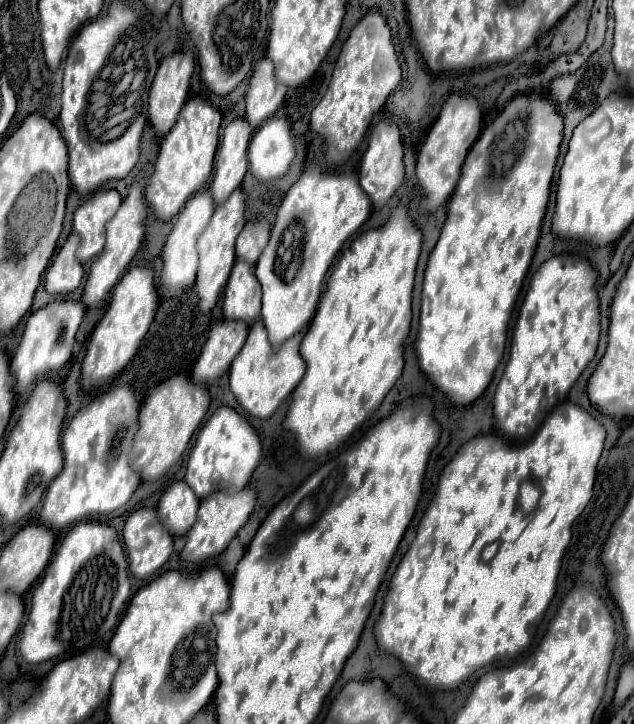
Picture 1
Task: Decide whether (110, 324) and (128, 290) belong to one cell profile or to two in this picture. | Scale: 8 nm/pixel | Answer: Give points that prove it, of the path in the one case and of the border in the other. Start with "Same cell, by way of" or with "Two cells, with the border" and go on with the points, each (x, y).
Same cell, by way of (119, 308)

